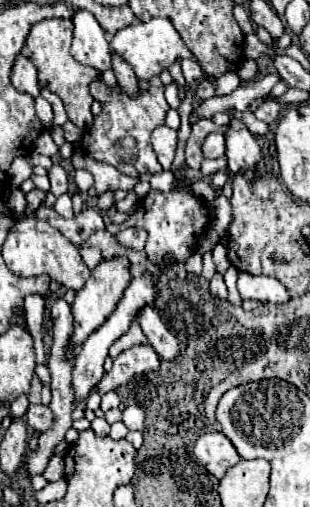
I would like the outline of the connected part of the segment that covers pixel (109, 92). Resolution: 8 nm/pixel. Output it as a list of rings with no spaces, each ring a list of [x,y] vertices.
[[[158,76],[150,80],[150,88],[146,92],[140,92],[138,96],[126,94],[118,84],[106,86],[100,78],[92,80],[90,92],[94,100],[102,104],[102,112],[94,118],[94,124],[84,136],[82,148],[86,156],[112,164],[116,170],[120,170],[126,176],[140,176],[140,174],[156,174],[162,172],[160,162],[156,160],[156,154],[150,144],[150,134],[156,126],[164,124],[164,116],[168,112],[168,102],[164,98],[164,84]]]

